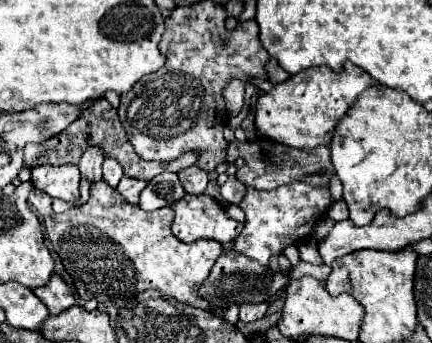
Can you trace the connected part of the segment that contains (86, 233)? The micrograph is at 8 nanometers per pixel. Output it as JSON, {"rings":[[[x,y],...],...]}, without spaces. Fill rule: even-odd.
{"rings":[[[107,183],[91,185],[91,197],[85,205],[55,215],[51,197],[35,189],[29,205],[39,211],[47,227],[51,247],[61,257],[67,273],[75,281],[81,299],[95,299],[97,303],[115,301],[119,297],[135,297],[147,289],[159,289],[175,301],[211,311],[211,303],[199,295],[199,287],[207,281],[211,267],[223,255],[219,241],[201,239],[183,243],[171,233],[171,209],[143,211],[139,205],[129,205]]]}

